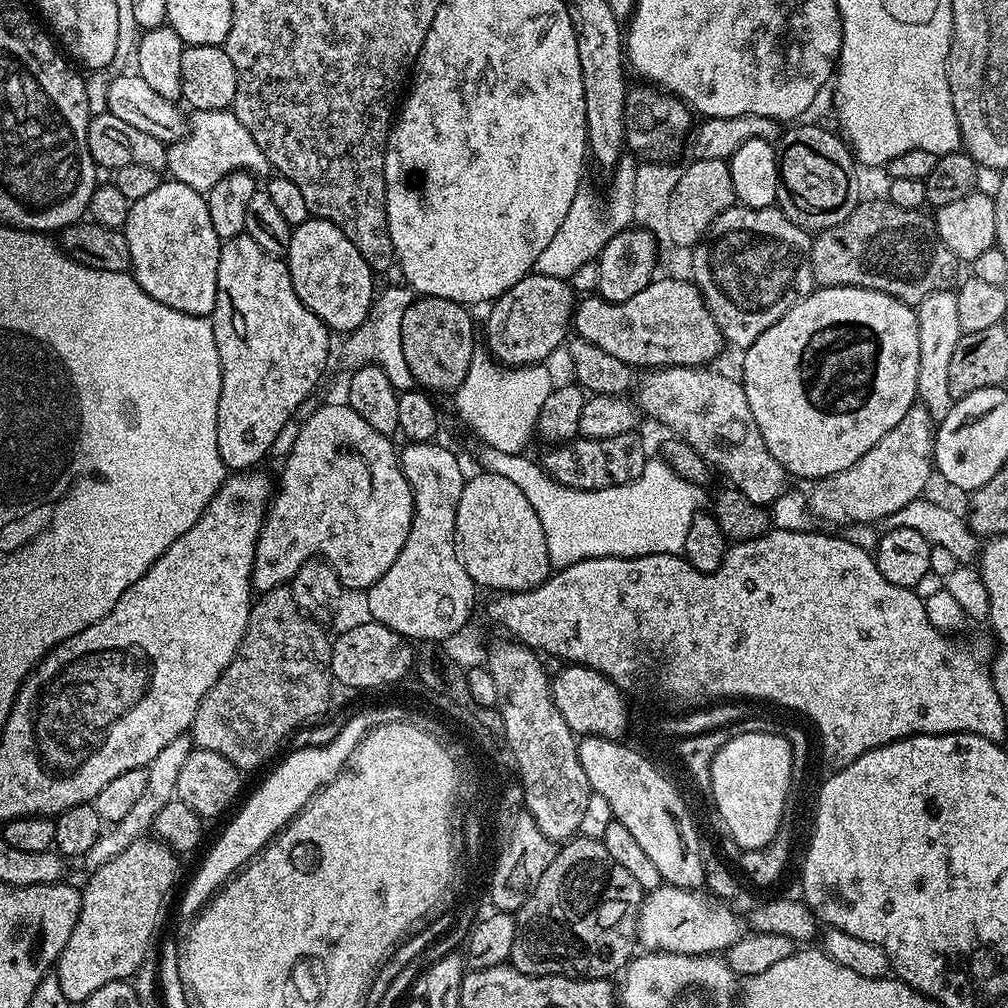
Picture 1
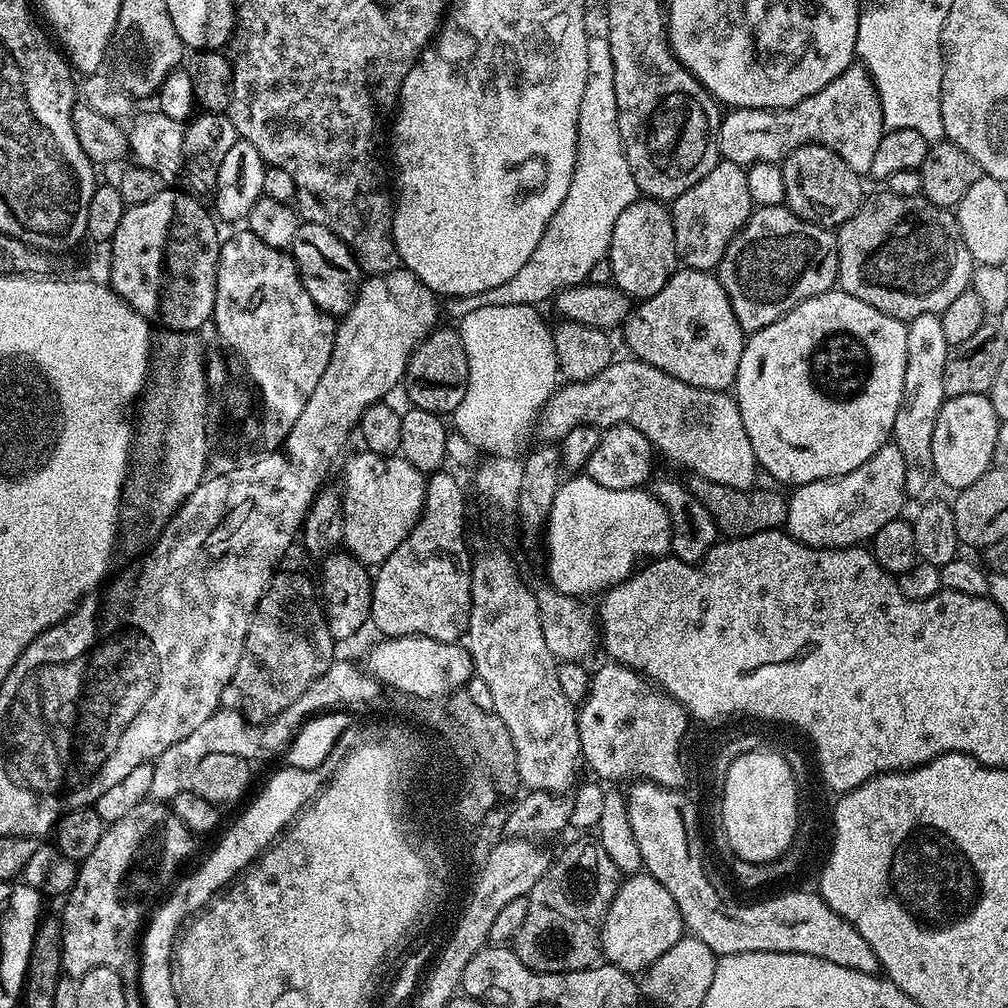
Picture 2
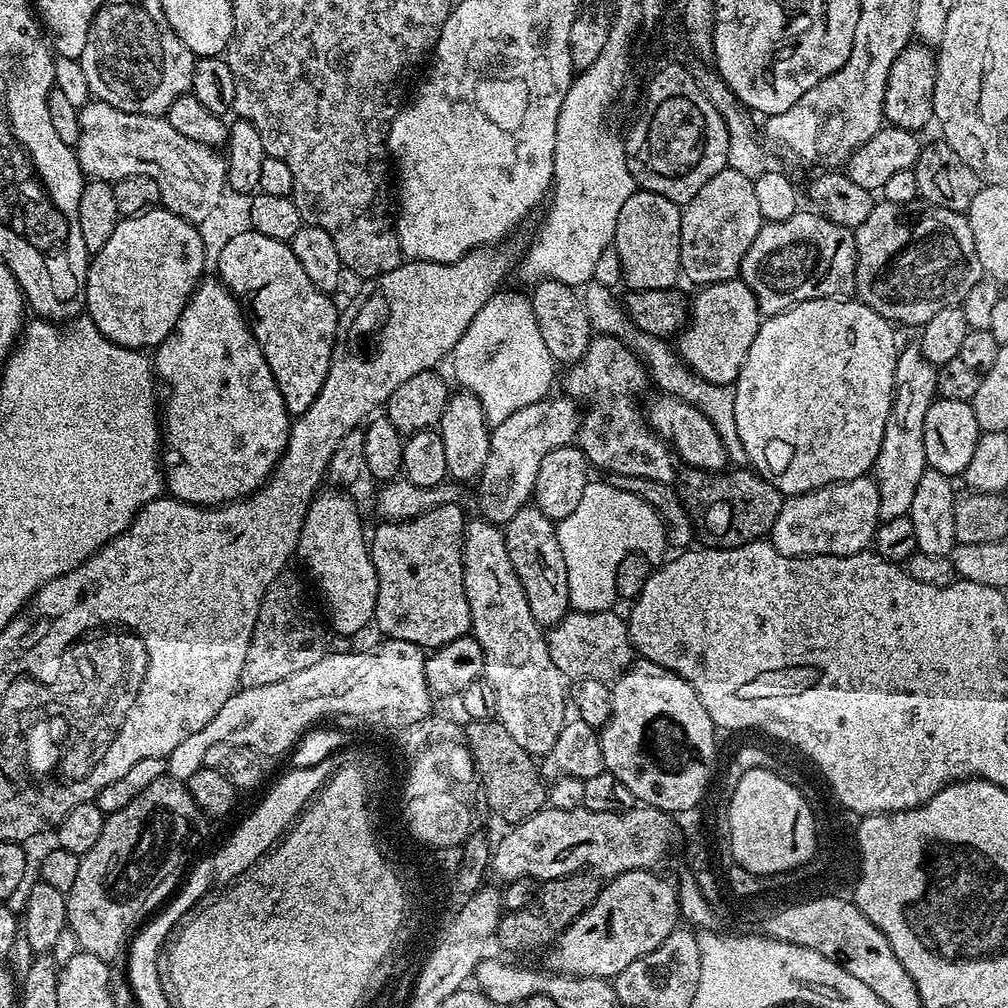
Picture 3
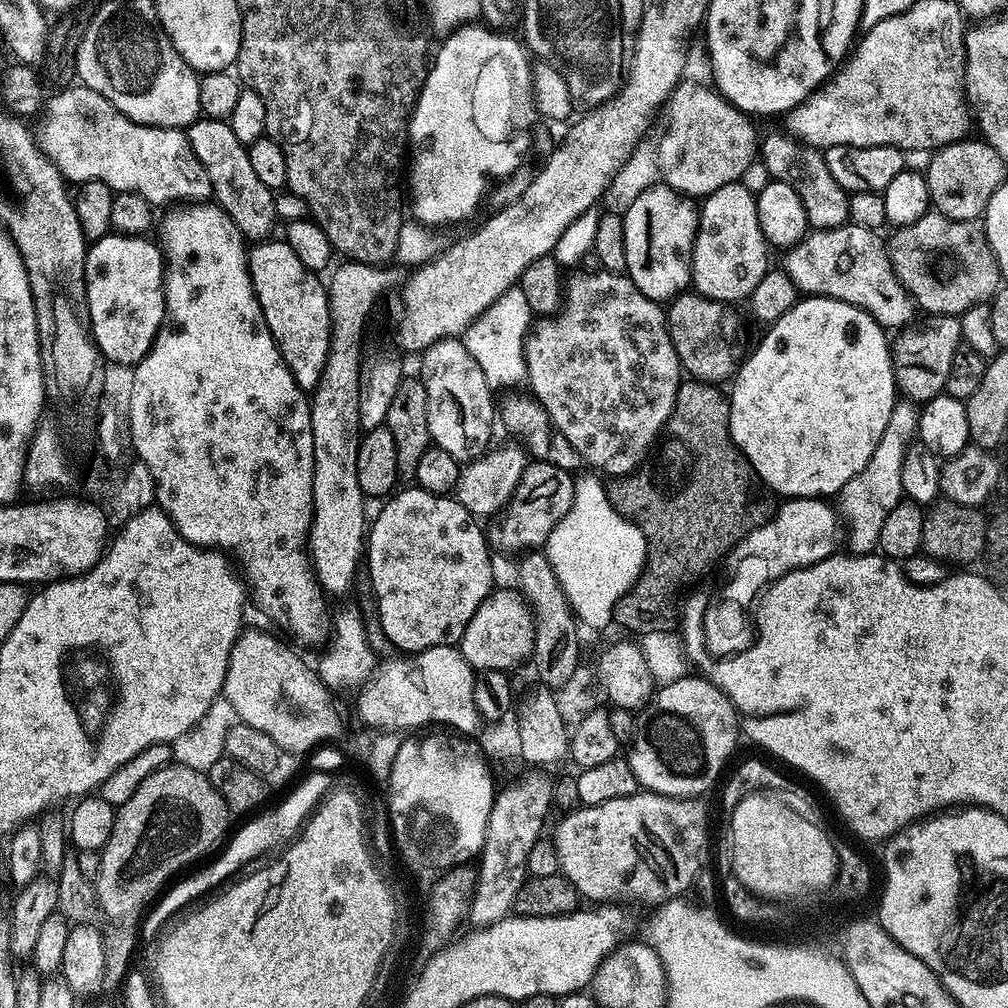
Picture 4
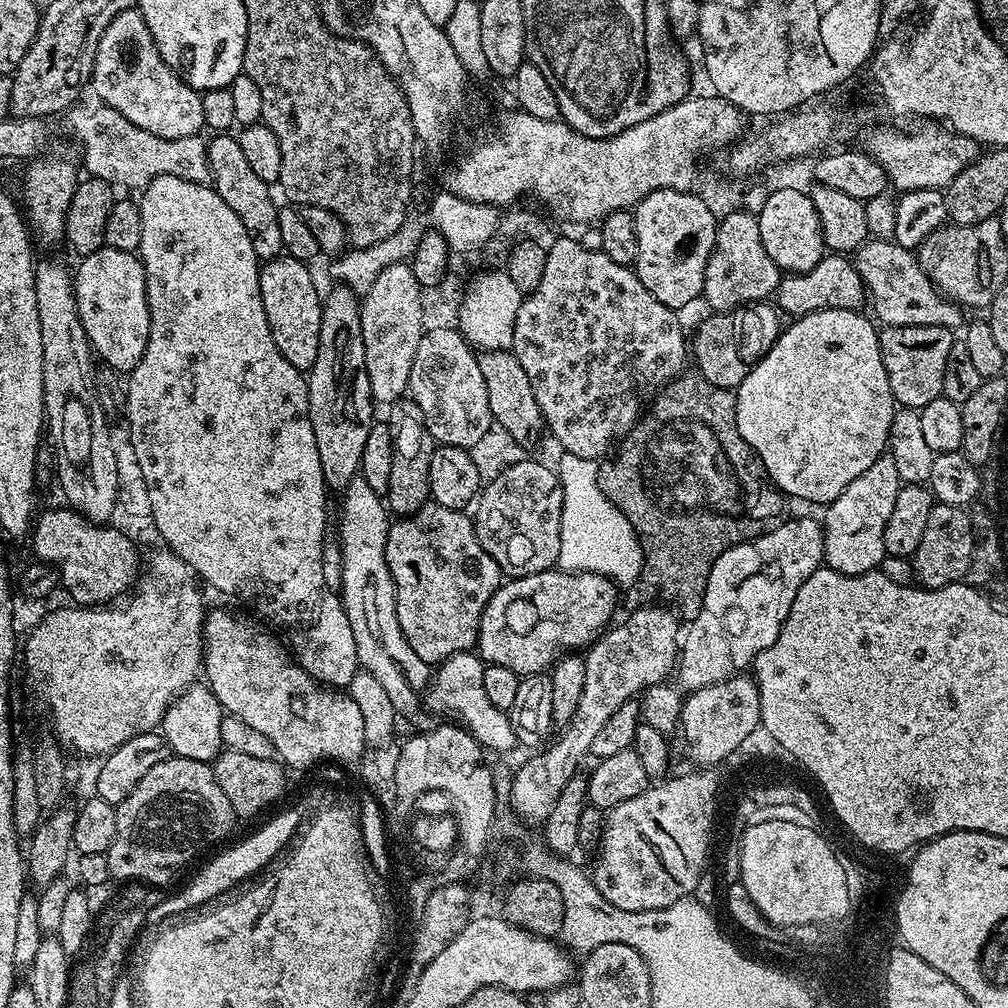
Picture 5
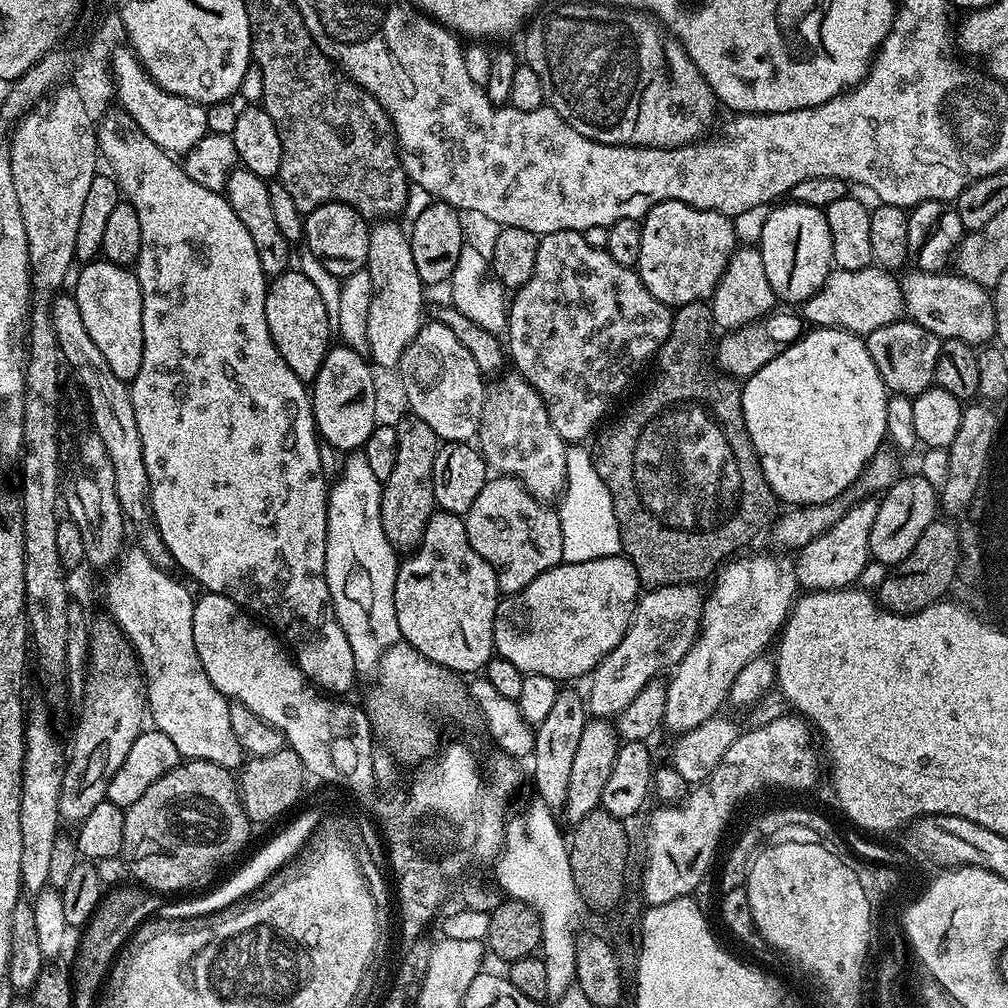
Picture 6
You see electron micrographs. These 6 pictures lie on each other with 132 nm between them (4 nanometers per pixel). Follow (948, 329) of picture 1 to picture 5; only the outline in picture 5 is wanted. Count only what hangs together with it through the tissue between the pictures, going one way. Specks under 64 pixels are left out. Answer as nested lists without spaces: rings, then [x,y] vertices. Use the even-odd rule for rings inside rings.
[[[885,454],[870,466],[870,470],[862,470],[838,498],[823,509],[822,527],[824,529],[824,564],[847,576],[857,576],[863,572],[875,572],[884,561],[884,527],[890,522],[890,514],[894,510],[894,498],[898,498],[902,485],[898,478],[898,469],[895,468],[891,456]]]

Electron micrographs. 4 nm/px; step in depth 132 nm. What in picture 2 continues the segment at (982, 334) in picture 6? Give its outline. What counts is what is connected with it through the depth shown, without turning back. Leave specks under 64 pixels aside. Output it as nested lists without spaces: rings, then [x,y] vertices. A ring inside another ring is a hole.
[[[778,204],[765,208],[757,207],[753,211],[748,223],[740,228],[732,241],[724,247],[720,263],[714,269],[714,275],[722,282],[730,298],[734,318],[738,318],[745,334],[770,326],[779,316],[784,316],[806,298],[833,291],[837,287],[837,274],[838,250],[835,235],[827,228],[806,222],[786,206]]]

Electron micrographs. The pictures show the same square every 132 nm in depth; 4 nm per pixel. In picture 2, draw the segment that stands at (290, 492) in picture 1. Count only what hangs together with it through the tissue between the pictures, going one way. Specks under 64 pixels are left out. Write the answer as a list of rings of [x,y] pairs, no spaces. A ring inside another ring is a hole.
[[[359,450],[344,464],[344,484],[342,483],[342,495],[344,497],[344,539],[343,547],[349,553],[360,560],[365,566],[378,566],[414,530],[417,518],[424,509],[424,485],[425,477],[417,473],[410,462],[397,454],[395,456],[379,456],[367,450]]]

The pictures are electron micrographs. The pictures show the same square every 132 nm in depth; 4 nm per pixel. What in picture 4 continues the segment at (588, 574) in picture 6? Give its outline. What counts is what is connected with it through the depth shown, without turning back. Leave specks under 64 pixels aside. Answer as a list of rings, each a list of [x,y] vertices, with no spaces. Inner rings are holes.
[[[495,589],[483,600],[482,606],[467,623],[459,642],[459,650],[473,671],[490,669],[509,671],[513,664],[529,659],[533,650],[531,611],[523,597],[515,590]]]

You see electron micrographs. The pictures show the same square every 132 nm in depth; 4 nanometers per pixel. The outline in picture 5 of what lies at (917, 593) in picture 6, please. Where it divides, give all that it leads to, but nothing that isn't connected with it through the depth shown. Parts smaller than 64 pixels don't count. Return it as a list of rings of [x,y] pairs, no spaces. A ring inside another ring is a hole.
[[[933,503],[930,518],[926,518],[926,530],[922,530],[922,542],[911,554],[912,574],[921,588],[941,588],[959,584],[968,575],[976,544],[972,517],[959,504]]]

